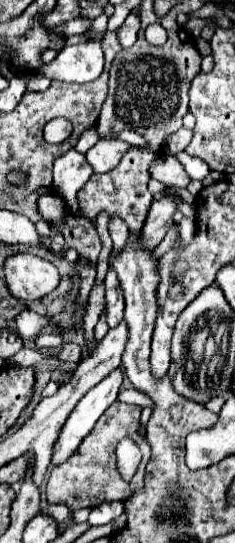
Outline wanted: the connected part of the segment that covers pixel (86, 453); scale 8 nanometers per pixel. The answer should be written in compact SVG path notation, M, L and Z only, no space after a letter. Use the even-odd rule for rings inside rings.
M114 402L96 422L92 432L80 442L76 452L60 466L52 468L48 486L46 486L46 498L50 504L68 504L74 512L86 506L98 506L104 500L126 500L132 492L144 490L145 468L151 457L151 448L146 440L138 436L138 420L140 420L140 406ZM122 438L132 438L142 452L144 464L138 466L132 480L124 480L116 466L116 444ZM144 467L144 470L142 470Z

